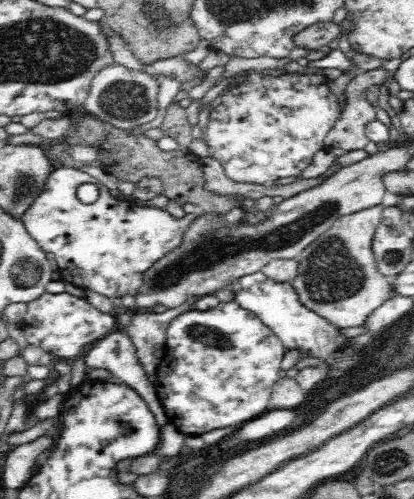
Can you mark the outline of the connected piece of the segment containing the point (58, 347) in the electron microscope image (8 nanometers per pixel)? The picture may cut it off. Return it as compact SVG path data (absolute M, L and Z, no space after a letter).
M69 292L62 294L43 294L37 300L26 303L27 312L22 327L31 328L27 332L29 344L40 346L51 353L55 359L66 360L78 356L83 346L89 346L103 337L107 337L118 330L114 314L105 314L93 308L82 297L77 298Z

